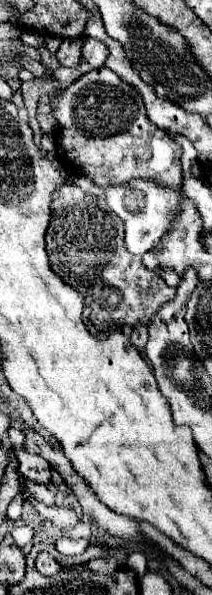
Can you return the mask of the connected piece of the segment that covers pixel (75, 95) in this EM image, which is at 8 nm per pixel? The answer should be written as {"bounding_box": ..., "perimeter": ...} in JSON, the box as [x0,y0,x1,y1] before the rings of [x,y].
{"bounding_box":[50,67,184,193],"perimeter":[[[100,67],[80,75],[72,85],[68,85],[54,99],[50,99],[50,105],[52,105],[52,115],[58,121],[56,145],[58,145],[58,157],[64,165],[76,169],[80,175],[88,177],[100,187],[124,185],[132,179],[152,179],[160,185],[166,185],[182,193],[182,183],[184,183],[182,163],[180,163],[182,147],[174,139],[170,139],[166,131],[158,129],[148,119],[142,95],[124,79],[120,79],[114,71],[110,71],[108,67]]]}

